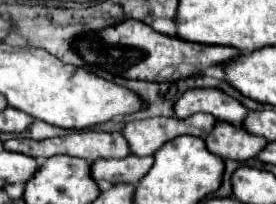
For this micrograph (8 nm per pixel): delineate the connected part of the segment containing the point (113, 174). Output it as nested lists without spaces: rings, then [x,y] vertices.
[[[128,156],[120,160],[96,160],[92,164],[92,178],[96,182],[106,180],[110,184],[138,184],[140,176],[152,168],[152,156],[140,158],[140,156]]]

